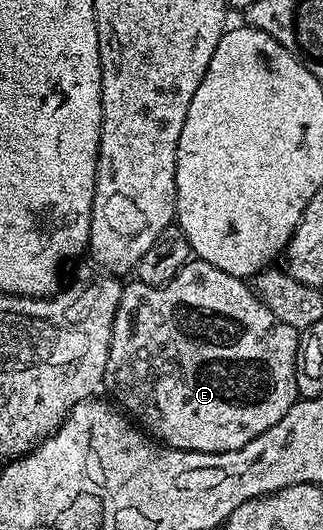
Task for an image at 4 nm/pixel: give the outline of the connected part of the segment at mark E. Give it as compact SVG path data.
M190 259L181 267L178 275L174 275L174 279L170 279L165 285L147 285L135 279L129 281L129 285L125 284L120 290L103 384L106 389L108 385L109 391L112 392L111 400L157 442L163 443L169 449L185 449L199 453L234 451L238 447L246 447L250 439L258 439L262 431L270 431L270 427L274 427L278 419L282 419L282 415L286 415L286 411L290 411L290 407L296 404L296 356L300 350L300 333L290 327L290 323L282 323L282 319L278 319L278 315L274 315L274 311L270 311L270 307L260 301L255 289L245 278L226 275L226 271L218 271L218 267L210 263Z

